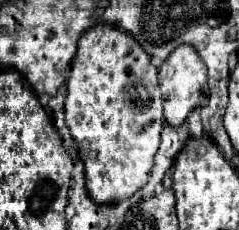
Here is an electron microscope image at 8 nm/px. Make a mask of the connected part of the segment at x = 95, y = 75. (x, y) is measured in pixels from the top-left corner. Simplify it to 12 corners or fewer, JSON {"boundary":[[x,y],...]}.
{"boundary":[[121,28],[81,36],[65,122],[95,204],[147,184],[157,68]]}

